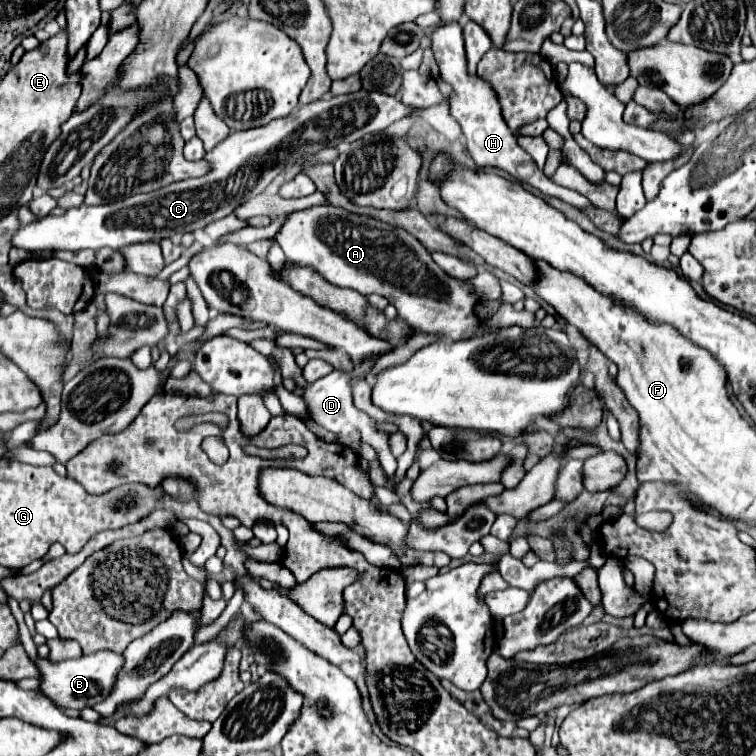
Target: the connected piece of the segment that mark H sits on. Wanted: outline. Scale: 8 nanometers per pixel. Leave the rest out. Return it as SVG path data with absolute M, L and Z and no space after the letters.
M442 22L440 26L436 26L436 30L430 34L432 40L432 52L434 58L440 66L440 76L451 85L454 90L454 96L450 98L450 114L454 116L454 120L462 126L462 132L466 136L466 150L472 156L472 160L476 162L476 166L494 166L500 170L506 170L510 176L514 176L520 182L526 182L534 188L538 188L540 192L548 194L548 196L556 196L580 210L592 208L590 200L584 198L578 192L572 192L568 188L556 186L550 178L546 178L534 164L534 160L530 158L530 154L516 142L514 132L508 128L508 124L504 122L502 114L500 114L500 104L496 102L496 94L494 90L488 86L488 82L484 82L478 76L468 76L466 72L466 54L464 54L464 40L462 40L462 28L458 22Z

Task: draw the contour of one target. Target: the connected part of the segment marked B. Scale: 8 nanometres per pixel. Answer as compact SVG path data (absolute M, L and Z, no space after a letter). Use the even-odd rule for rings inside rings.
M24 622L20 624L20 628L22 628L20 630L20 638L22 638L24 648L28 650L28 654L32 654L32 658L36 658L36 664L40 666L40 672L44 674L40 690L54 704L66 706L66 708L74 708L74 710L82 710L86 706L102 702L112 692L112 688L116 684L116 678L118 678L118 672L124 666L124 656L122 654L112 652L112 650L98 650L94 654L86 654L86 656L74 658L74 660L64 660L64 662L52 664L52 662L44 660L44 658L38 658L36 644L32 642L32 636L30 636L30 632L28 632L28 628L26 628Z

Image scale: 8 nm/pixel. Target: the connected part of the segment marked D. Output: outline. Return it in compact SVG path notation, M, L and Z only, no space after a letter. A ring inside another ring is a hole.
M368 360L368 362L362 364L362 368L360 368L358 372L352 372L352 374L344 374L344 372L340 372L340 370L334 370L334 372L330 372L328 376L324 376L324 378L312 382L306 390L302 390L300 396L302 396L302 400L306 402L310 416L312 416L320 426L324 426L326 430L338 434L338 436L340 436L340 444L350 446L350 444L352 444L354 440L358 440L358 436L360 436L362 442L370 444L370 446L376 450L376 454L378 454L378 458L380 458L380 466L384 468L384 472L386 472L388 476L394 476L394 472L396 472L396 458L392 456L390 446L388 446L390 434L386 434L386 432L374 428L370 416L368 416L366 412L360 412L358 408L354 408L354 404L352 404L350 378L356 376L356 374L364 376L364 374L370 370L370 366L372 366L372 362Z

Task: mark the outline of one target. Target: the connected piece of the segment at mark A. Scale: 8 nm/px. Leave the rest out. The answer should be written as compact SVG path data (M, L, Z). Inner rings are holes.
M324 204L286 214L276 242L284 250L288 264L308 266L330 284L352 288L362 296L380 294L396 306L402 320L424 332L440 332L444 338L472 338L482 334L480 320L472 316L476 296L470 286L442 274L420 240L404 228L368 214Z

